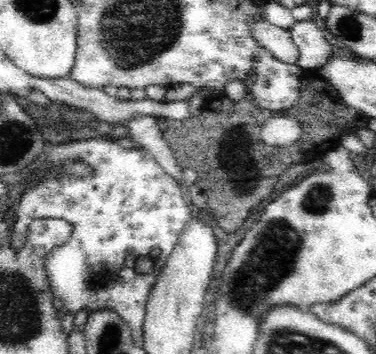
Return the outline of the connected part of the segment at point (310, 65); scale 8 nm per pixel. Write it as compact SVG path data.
M316 16L310 20L295 21L289 31L299 48L296 65L316 71L324 64L328 64L336 44L326 36L326 31L322 24L317 22Z

